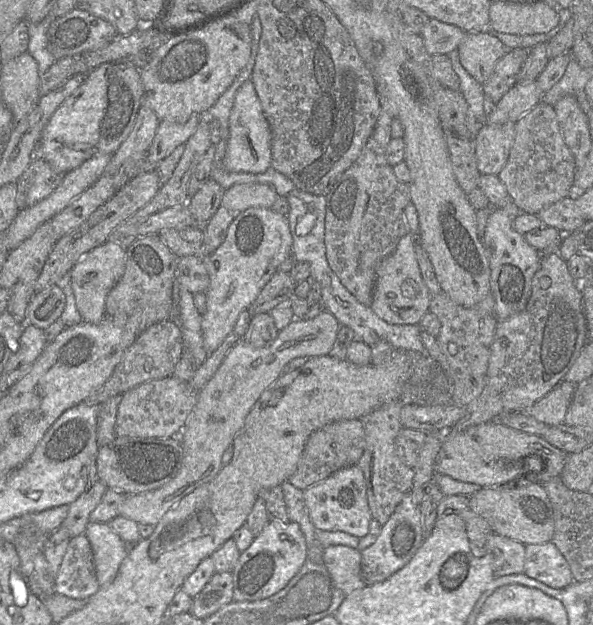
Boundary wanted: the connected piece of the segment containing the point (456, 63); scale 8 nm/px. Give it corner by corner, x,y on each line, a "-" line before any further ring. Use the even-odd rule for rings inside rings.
458,48
448,53
452,68
460,82
459,91
465,98
468,110
481,125
486,123
484,112
484,93
482,85
477,82
462,66
459,59

